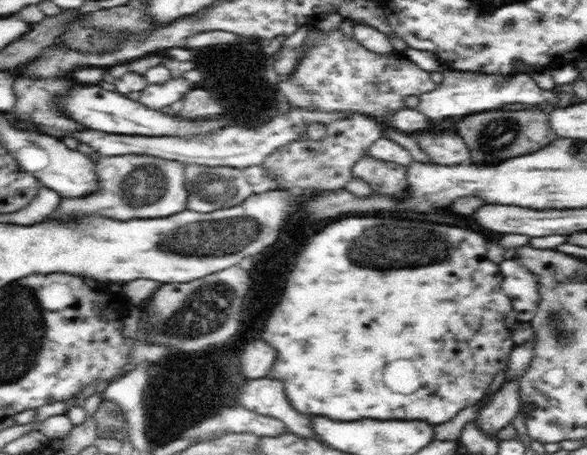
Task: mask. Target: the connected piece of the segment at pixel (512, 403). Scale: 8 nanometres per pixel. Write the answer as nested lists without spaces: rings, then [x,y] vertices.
[[[506,379],[490,401],[482,407],[477,423],[482,425],[482,433],[493,437],[494,432],[506,427],[514,419],[520,407],[519,379]]]

